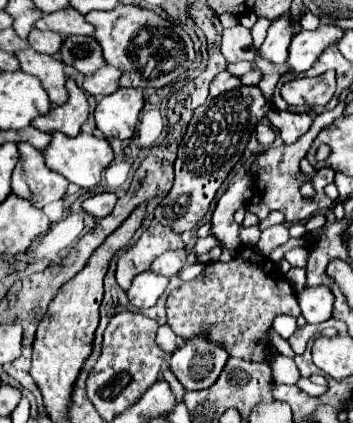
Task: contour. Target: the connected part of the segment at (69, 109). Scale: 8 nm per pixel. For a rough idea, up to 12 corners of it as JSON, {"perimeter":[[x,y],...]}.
{"perimeter":[[74,80],[70,100],[32,120],[42,132],[78,136],[88,120],[88,100]]}

